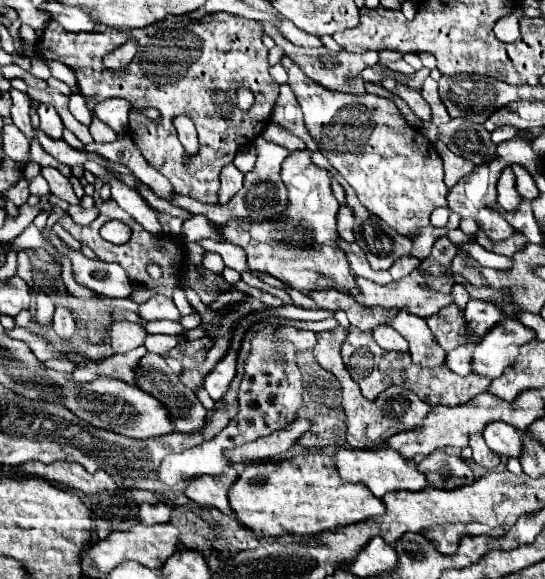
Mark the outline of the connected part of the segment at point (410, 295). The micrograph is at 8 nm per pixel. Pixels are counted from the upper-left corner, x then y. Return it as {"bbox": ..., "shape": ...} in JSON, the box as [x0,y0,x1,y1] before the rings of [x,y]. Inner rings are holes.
{"bbox":[344,277,452,317],"shape":[[[354,277],[356,279],[356,289],[344,291],[352,295],[358,303],[374,307],[380,305],[384,309],[402,309],[406,307],[414,315],[430,317],[438,313],[442,307],[452,303],[450,293],[436,293],[412,279],[400,279],[392,281],[388,285],[376,285],[368,279]]]}

